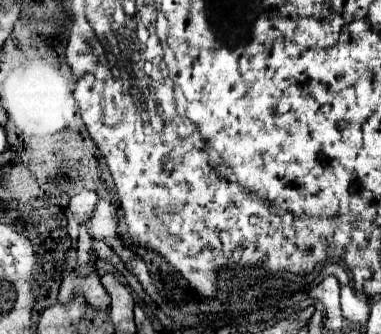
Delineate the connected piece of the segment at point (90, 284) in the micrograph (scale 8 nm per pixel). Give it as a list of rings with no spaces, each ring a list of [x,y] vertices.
[[[92,265],[74,267],[64,275],[62,287],[60,287],[60,301],[66,303],[76,293],[80,293],[86,299],[86,303],[90,303],[92,307],[98,307],[98,309],[108,307],[110,297],[106,289],[102,287],[100,277]]]

